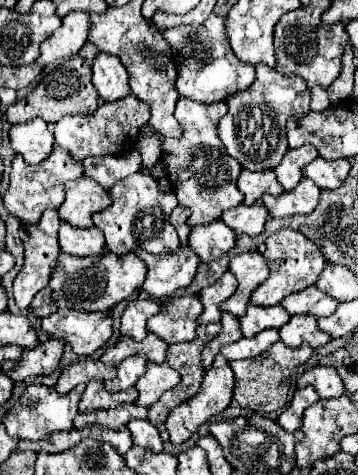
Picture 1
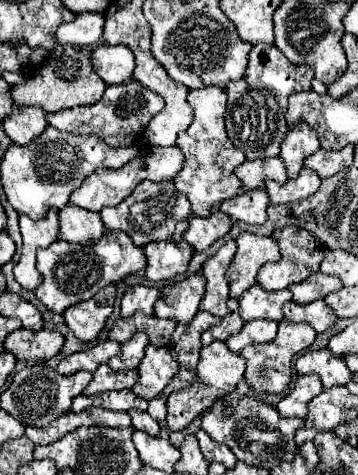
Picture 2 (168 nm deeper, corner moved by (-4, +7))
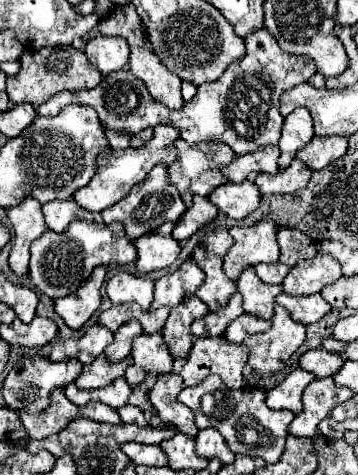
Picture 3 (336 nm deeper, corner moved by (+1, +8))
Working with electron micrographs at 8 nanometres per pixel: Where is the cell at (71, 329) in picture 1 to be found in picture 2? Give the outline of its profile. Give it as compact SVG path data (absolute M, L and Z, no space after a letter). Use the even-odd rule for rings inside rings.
M108 285L100 293L96 293L88 301L80 301L64 311L66 325L80 341L94 341L98 333L104 327L104 321L112 313L112 305L108 301L114 301L116 285Z

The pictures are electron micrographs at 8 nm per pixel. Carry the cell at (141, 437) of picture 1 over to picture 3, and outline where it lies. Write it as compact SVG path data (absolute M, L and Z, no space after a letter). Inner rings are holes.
M127 404L127 406L119 408L117 412L119 412L119 416L121 416L123 424L137 424L137 426L141 426L141 428L145 428L145 426L147 426L147 420L145 420L143 412L141 412L139 408L131 406L131 404Z

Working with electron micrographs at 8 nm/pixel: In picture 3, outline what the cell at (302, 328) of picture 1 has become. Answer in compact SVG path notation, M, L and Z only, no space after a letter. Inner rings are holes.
M279 294L275 304L287 308L291 316L301 322L301 324L313 324L321 320L325 314L329 314L331 306L321 298L321 294L311 294L311 296L289 296L289 294Z

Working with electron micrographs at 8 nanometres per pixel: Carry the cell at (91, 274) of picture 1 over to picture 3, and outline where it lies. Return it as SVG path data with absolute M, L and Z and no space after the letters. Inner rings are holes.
M71 222L69 228L61 234L47 230L39 240L31 246L29 260L29 276L39 292L49 296L51 300L67 296L75 292L81 282L85 282L95 266L107 264L131 264L137 260L137 248L133 242L125 238L123 224L103 224L103 222Z

